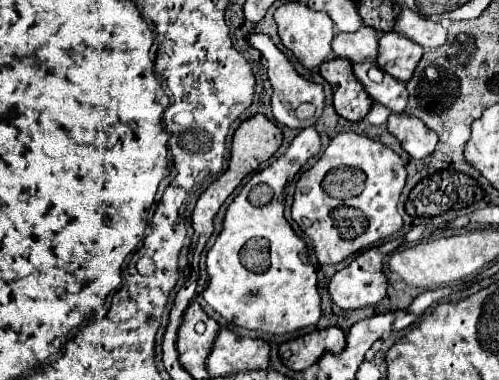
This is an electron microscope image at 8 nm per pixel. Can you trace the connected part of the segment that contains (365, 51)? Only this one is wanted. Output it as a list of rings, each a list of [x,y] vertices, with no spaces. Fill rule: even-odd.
[[[361,26],[357,32],[353,34],[345,34],[339,32],[333,42],[331,48],[335,52],[335,56],[339,58],[347,58],[351,62],[365,62],[365,60],[377,60],[379,54],[379,38],[377,38],[377,30],[369,28],[369,26]]]

